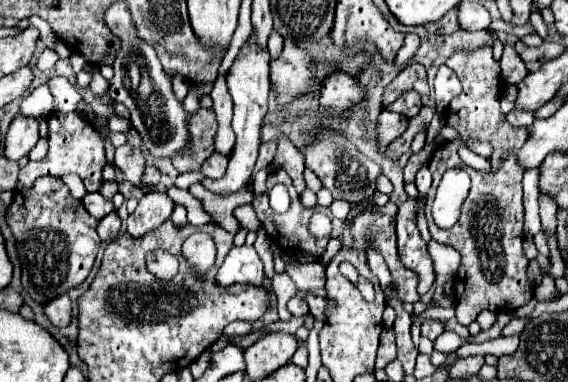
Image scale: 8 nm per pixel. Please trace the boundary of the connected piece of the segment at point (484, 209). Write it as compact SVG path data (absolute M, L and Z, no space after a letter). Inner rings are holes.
M481 46L471 52L457 50L453 58L449 58L447 66L457 74L463 84L459 96L455 96L445 110L445 124L459 132L459 138L447 144L441 144L433 150L429 170L433 174L433 184L429 190L427 200L427 220L431 238L437 242L451 244L461 254L461 266L455 280L455 300L457 300L457 320L463 326L469 326L481 310L517 310L519 306L527 304L533 296L531 284L525 278L525 268L529 260L523 256L521 242L523 242L523 188L521 178L523 172L517 166L517 150L525 144L527 130L511 126L505 116L501 114L501 94L503 94L503 78L501 78L501 64L493 56L493 48ZM467 140L489 142L493 152L489 156L491 172L479 172L471 166L465 166L457 156L457 142L465 144ZM463 166L471 176L471 190L467 200L461 206L461 216L457 224L449 230L443 230L435 224L431 216L431 204L435 198L435 190L439 180L447 168Z

